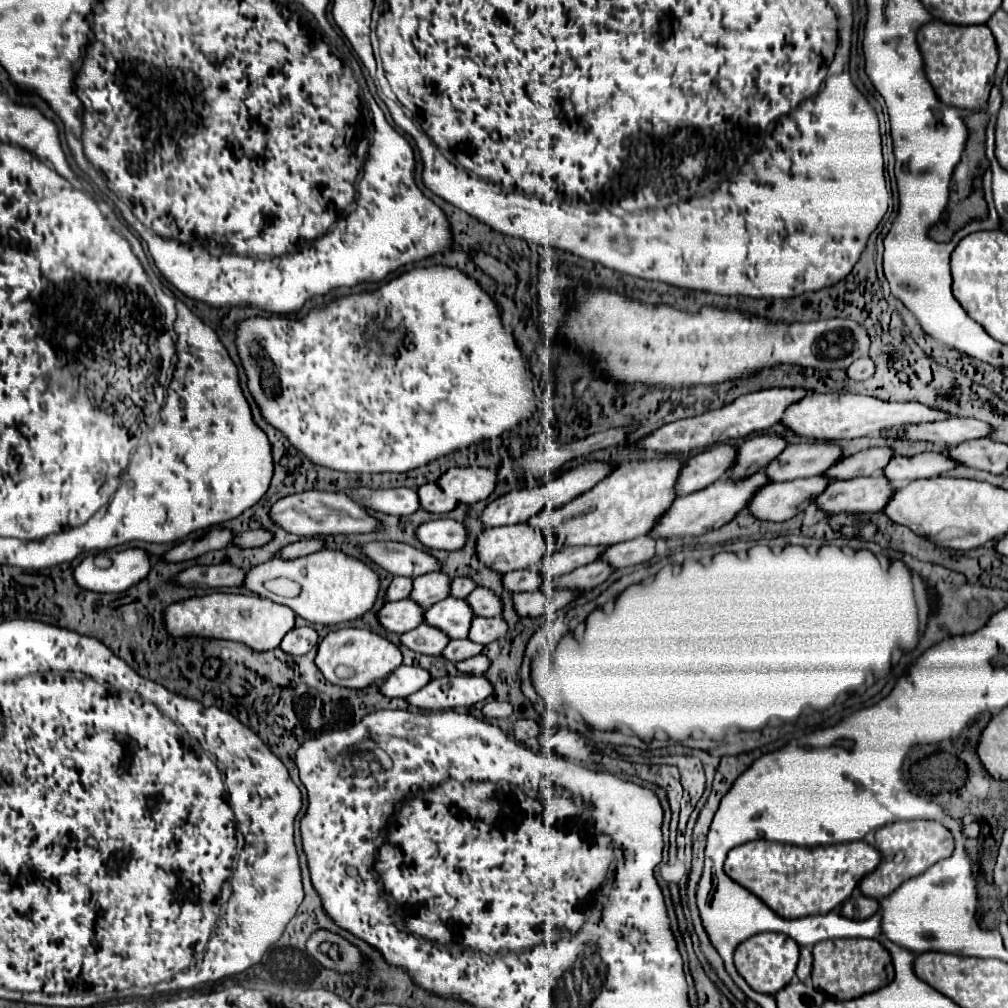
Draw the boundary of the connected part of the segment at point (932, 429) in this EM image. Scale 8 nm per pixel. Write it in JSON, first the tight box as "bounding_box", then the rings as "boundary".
{"bounding_box":[906,418,994,444],"boundary":[[[950,418],[948,422],[930,422],[924,426],[906,426],[910,440],[928,440],[934,444],[962,444],[974,438],[988,438],[994,428],[976,418]]]}

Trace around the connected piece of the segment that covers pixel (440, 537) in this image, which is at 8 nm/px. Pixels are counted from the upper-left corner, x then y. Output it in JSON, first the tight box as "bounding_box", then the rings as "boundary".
{"bounding_box":[416,520,468,550],"boundary":[[[456,520],[426,522],[416,530],[416,534],[424,546],[438,550],[460,550],[468,542],[466,526]]]}

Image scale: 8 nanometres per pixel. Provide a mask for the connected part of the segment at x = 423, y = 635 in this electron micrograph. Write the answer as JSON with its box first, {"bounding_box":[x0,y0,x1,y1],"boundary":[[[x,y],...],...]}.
{"bounding_box":[400,624,450,656],"boundary":[[[420,624],[416,630],[410,630],[400,636],[400,642],[408,646],[410,650],[416,650],[418,654],[432,654],[438,656],[442,650],[448,646],[450,636],[436,626],[430,624]]]}

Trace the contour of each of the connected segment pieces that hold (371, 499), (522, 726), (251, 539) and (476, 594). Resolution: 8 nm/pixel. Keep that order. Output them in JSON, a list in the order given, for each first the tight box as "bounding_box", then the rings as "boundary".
[{"bounding_box":[346,488,420,516],"boundary":[[[356,488],[346,492],[352,500],[360,502],[366,508],[374,508],[384,514],[408,516],[420,510],[420,498],[412,488],[392,488],[392,490],[368,490]]]},{"bounding_box":[512,720,542,742],"boundary":[[[516,720],[514,726],[512,726],[512,734],[520,742],[536,738],[540,732],[542,732],[542,726],[536,720]]]},{"bounding_box":[234,530,274,548],"boundary":[[[250,530],[250,532],[238,534],[238,536],[236,536],[234,546],[240,546],[240,548],[264,546],[264,544],[268,544],[272,538],[274,538],[274,534],[272,534],[270,530]]]},{"bounding_box":[466,586,502,618],"boundary":[[[478,586],[466,600],[468,600],[468,604],[474,608],[474,612],[478,616],[490,618],[490,616],[500,616],[502,614],[502,600],[500,600],[500,596],[496,596],[488,588]]]}]

